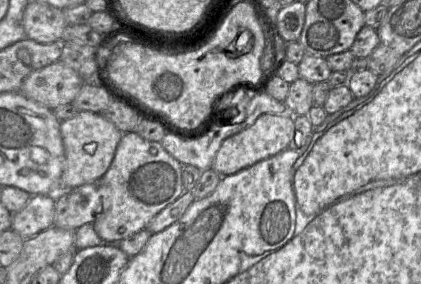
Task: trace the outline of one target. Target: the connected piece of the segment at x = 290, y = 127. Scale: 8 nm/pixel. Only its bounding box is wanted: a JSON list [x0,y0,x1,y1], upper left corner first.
[211,113,294,176]

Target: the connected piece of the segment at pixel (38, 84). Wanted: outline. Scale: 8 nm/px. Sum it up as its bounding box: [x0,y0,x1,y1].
[20,60,84,109]

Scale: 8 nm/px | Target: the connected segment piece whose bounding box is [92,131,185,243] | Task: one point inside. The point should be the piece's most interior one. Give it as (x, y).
(143, 178)

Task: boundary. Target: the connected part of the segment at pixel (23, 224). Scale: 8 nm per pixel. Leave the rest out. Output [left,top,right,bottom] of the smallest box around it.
[11,195,55,239]

